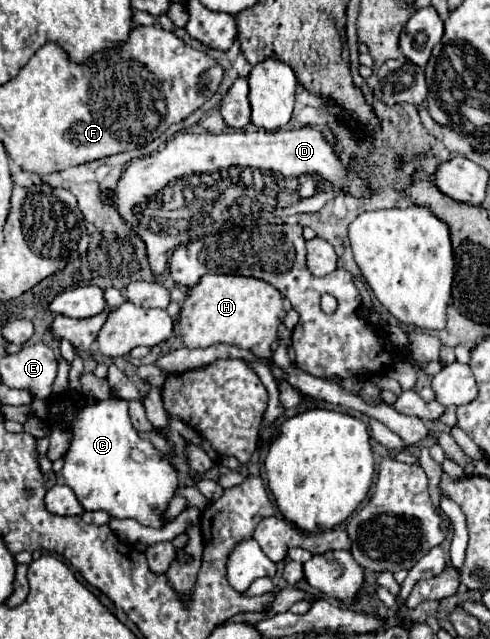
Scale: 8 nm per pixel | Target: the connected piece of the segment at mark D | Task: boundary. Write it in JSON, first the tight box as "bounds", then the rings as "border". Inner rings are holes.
{"bounds":[115,127,369,277],"border":[[[301,127],[301,129],[277,129],[277,131],[235,131],[235,133],[177,133],[163,151],[153,153],[151,157],[145,159],[135,159],[129,163],[127,171],[117,183],[115,195],[117,195],[117,207],[121,217],[133,227],[133,231],[147,243],[147,255],[151,263],[151,273],[159,277],[167,269],[167,253],[175,249],[181,243],[189,243],[193,239],[193,233],[177,233],[177,235],[165,235],[165,233],[153,233],[149,227],[143,223],[143,207],[147,205],[147,199],[155,199],[167,187],[167,183],[181,179],[183,175],[201,175],[201,173],[213,173],[223,167],[241,167],[249,165],[261,171],[275,171],[283,177],[297,177],[297,175],[317,175],[319,181],[327,183],[327,189],[315,191],[313,197],[297,201],[287,207],[287,215],[295,213],[315,213],[319,211],[329,199],[333,199],[339,191],[349,191],[355,197],[369,197],[369,187],[357,179],[347,167],[341,165],[341,159],[331,151],[329,143],[325,137],[311,129],[311,127]]]}

